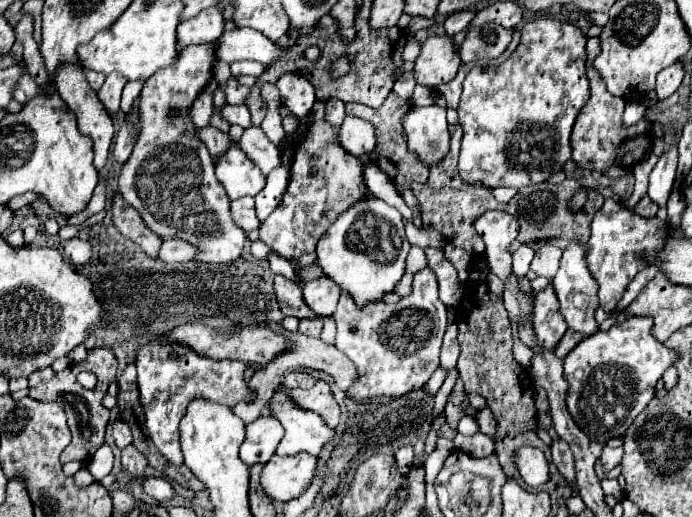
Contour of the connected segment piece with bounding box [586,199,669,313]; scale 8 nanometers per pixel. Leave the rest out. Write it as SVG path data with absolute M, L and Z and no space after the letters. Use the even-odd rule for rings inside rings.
M606 199L604 205L596 211L590 225L590 239L586 243L586 265L592 271L594 281L598 283L598 301L606 313L612 313L622 299L628 283L636 277L638 271L648 267L648 261L640 261L644 253L656 253L669 235L668 227L658 217L640 217L634 211L626 209L622 201Z

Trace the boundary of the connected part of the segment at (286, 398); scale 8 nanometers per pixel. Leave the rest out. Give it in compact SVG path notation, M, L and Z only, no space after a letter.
M284 385L276 387L268 405L274 417L278 417L286 429L276 449L278 455L294 455L300 451L318 455L324 445L328 445L336 437L336 431L324 425L324 419L318 413L312 413L310 409L300 409L300 405L292 401Z

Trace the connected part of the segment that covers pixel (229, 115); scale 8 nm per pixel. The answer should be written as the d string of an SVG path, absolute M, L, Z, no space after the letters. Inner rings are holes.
M226 105L221 114L222 117L231 125L237 124L242 126L244 129L252 126L250 112L246 105Z

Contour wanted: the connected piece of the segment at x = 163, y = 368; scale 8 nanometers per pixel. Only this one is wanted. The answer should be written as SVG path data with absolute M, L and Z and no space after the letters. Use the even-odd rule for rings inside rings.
M168 333L158 335L138 347L136 367L140 403L146 415L146 429L156 449L176 467L184 465L184 457L180 453L180 421L190 401L208 397L208 401L216 401L234 409L234 405L244 401L248 395L244 381L244 363L212 361L210 357L200 357L194 349L188 349L188 345L170 341Z

